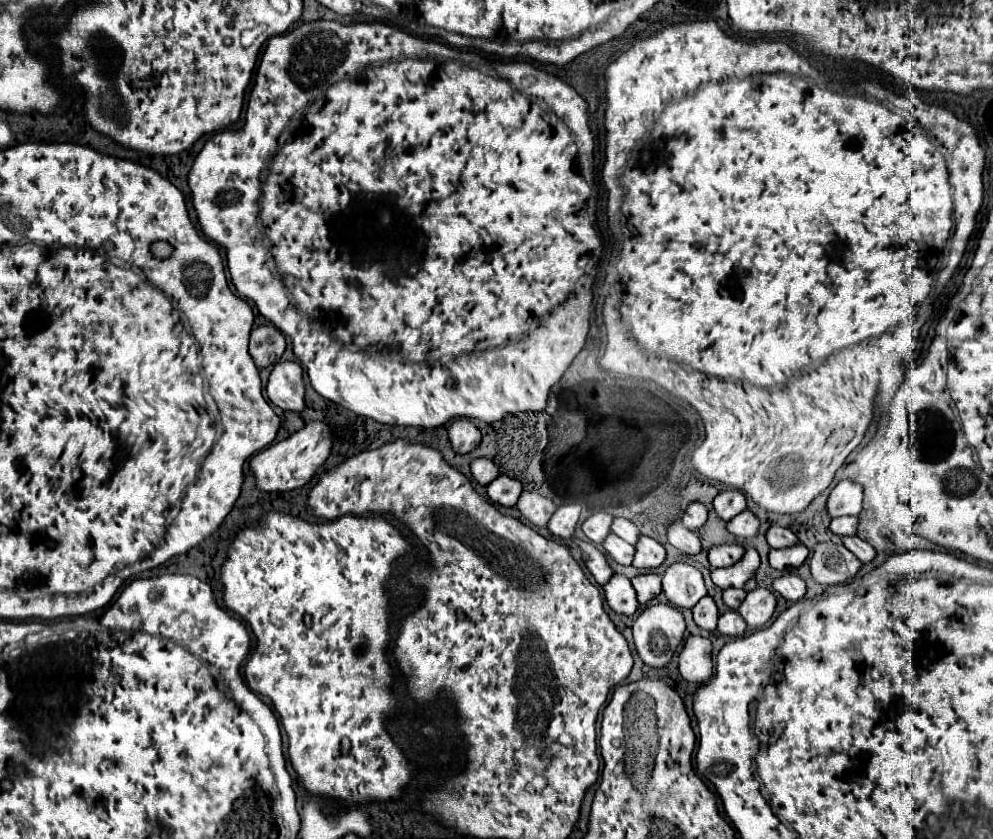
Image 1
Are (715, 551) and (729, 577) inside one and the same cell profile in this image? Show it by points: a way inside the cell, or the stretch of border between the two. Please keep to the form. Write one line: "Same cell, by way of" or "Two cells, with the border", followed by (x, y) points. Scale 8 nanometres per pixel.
Two cells, with the border (712, 568), (726, 568), (731, 567), (732, 565), (734, 565), (734, 563), (738, 563), (738, 561), (741, 561), (742, 557), (744, 556), (746, 546)

